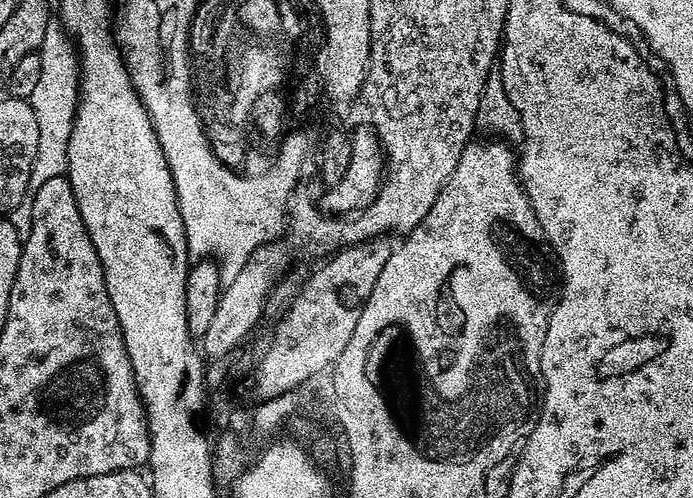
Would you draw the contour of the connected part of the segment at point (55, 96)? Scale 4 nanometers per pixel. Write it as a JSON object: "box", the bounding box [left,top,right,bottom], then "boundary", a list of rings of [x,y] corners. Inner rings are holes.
{"box":[29,22,80,188],"boundary":[[[50,22],[46,26],[46,38],[42,38],[39,54],[42,58],[42,74],[30,97],[34,118],[38,118],[38,154],[31,167],[29,182],[29,187],[32,188],[67,173],[70,130],[76,116],[76,101],[80,91],[78,49],[72,37],[59,23]]]}

